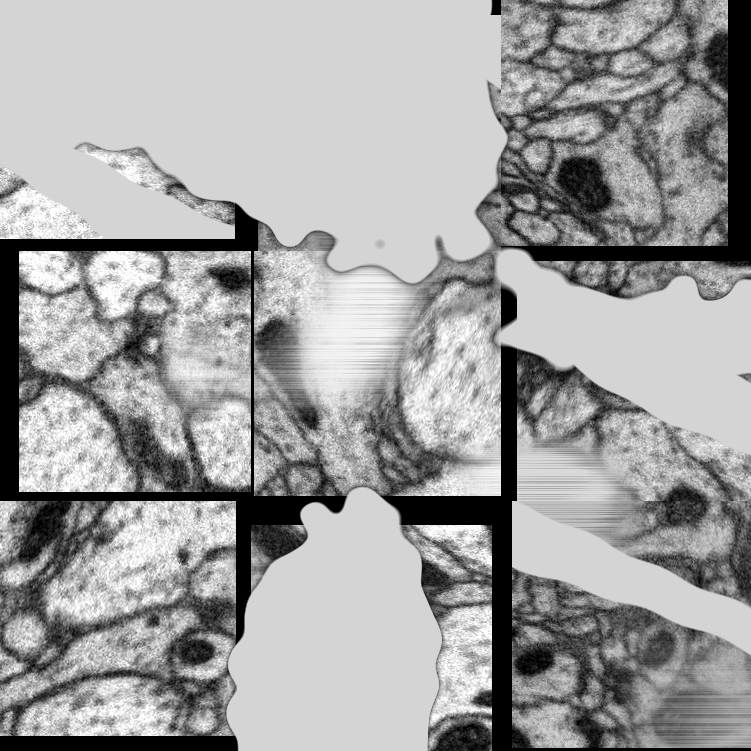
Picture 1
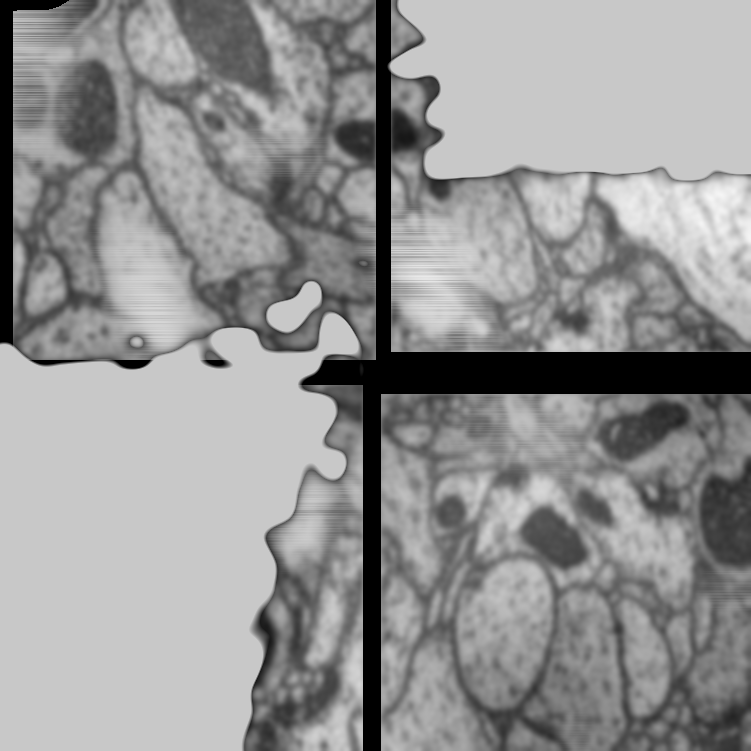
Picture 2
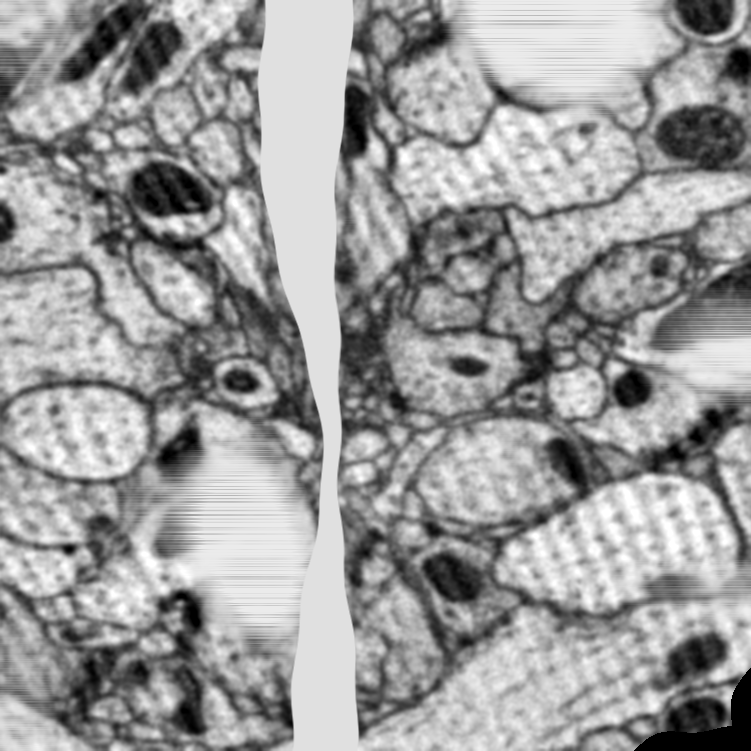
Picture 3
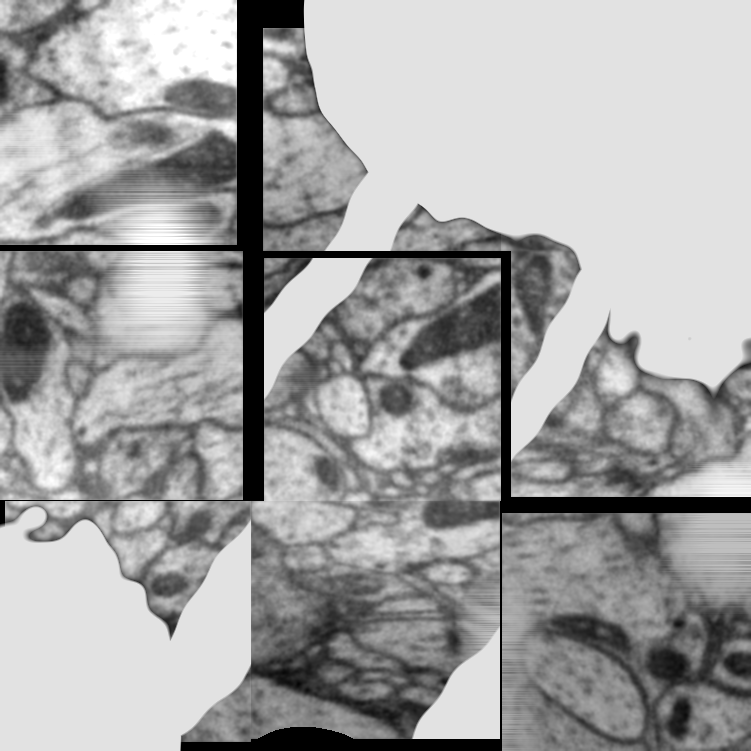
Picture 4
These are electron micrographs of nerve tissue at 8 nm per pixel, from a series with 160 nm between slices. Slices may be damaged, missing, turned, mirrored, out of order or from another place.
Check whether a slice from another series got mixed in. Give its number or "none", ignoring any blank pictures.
none

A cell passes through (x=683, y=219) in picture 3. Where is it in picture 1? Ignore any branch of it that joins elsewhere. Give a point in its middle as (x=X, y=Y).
(x=67, y=460)

